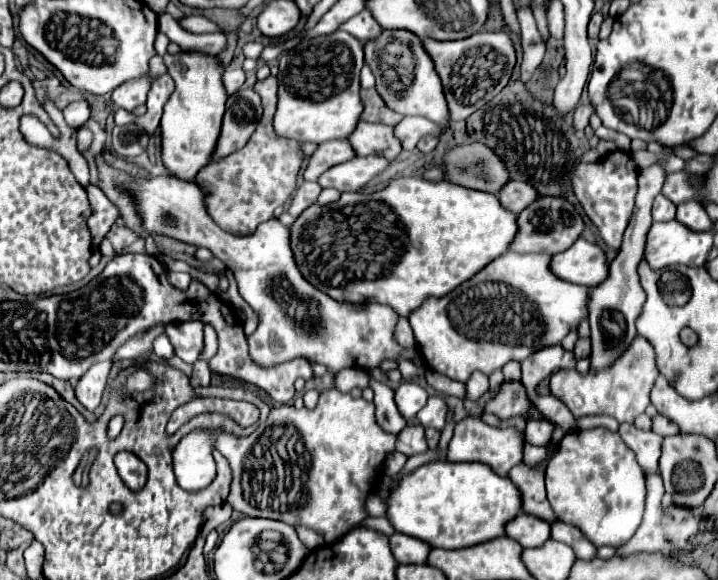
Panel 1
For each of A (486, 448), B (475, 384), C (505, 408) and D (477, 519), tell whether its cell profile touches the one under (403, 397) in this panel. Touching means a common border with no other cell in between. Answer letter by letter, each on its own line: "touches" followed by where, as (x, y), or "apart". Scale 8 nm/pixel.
A: apart
B: apart
C: apart
D: apart

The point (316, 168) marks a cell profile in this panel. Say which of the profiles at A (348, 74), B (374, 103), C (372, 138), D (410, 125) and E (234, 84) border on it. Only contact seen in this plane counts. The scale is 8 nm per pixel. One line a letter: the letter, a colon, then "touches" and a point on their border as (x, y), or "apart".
A: touches (332, 140)
B: apart
C: touches (351, 146)
D: apart
E: apart

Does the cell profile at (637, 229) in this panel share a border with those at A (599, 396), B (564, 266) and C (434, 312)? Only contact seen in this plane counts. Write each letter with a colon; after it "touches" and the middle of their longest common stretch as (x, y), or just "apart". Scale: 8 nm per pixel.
A: touches (616, 359)
B: touches (603, 280)
C: touches (588, 302)

